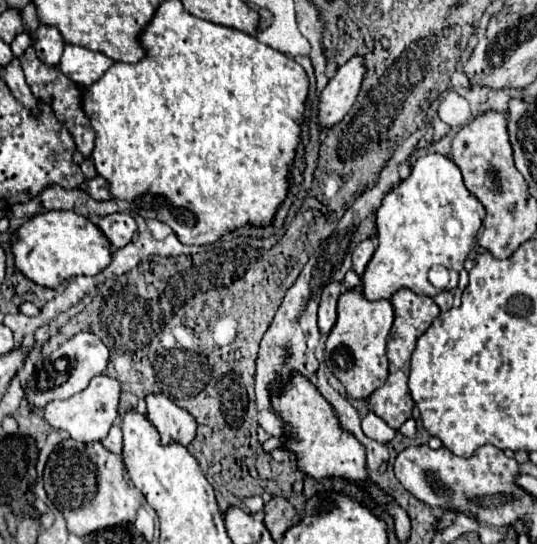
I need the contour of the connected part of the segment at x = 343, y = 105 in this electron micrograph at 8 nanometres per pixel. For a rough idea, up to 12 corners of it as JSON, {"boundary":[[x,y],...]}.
{"boundary":[[353,55],[319,99],[321,127],[353,107],[367,69]]}

